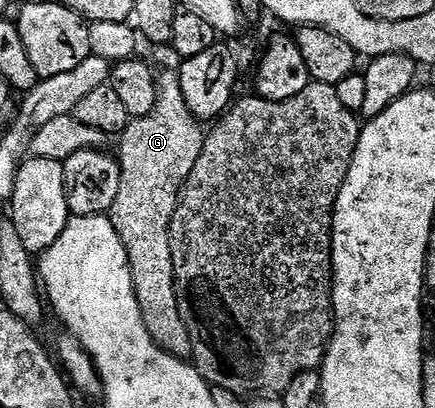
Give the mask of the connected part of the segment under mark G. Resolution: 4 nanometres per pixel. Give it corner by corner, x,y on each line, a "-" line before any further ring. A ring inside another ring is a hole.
180,72
156,74
157,102
146,117
132,118
119,135
121,141
121,182
119,195
107,214
109,221
119,231
123,247
129,256
131,279
139,299
139,311
151,339
163,351
182,359
192,358
191,335
179,311
175,287
175,271
171,259
169,224
175,215
177,198
185,185
195,159
203,151
206,130
202,122
187,107
183,99

